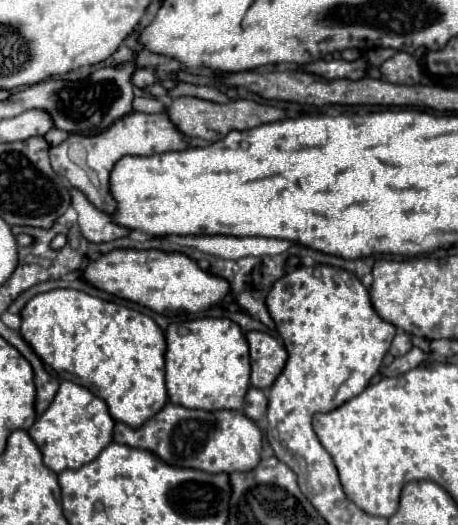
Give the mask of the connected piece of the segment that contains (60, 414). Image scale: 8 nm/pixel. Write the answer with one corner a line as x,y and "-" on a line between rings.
63,380
45,414
41,414
29,428
29,436
41,450
43,464
53,472
61,472
67,468
81,468
83,464
93,462
99,452
107,444
111,444
113,424
115,422
109,416
107,404
101,398
93,396
87,388
75,382

